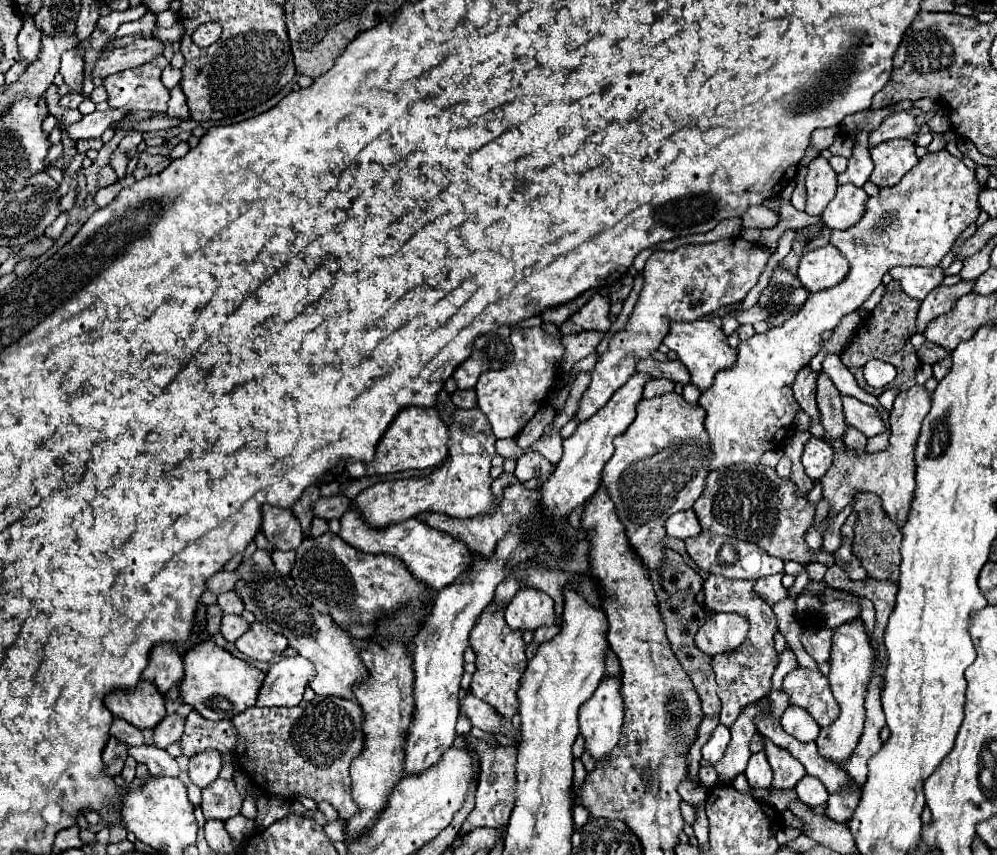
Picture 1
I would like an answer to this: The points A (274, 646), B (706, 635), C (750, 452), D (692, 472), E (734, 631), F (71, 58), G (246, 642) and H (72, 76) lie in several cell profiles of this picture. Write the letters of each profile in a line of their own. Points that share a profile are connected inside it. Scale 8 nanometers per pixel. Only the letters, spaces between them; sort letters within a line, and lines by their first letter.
A G
B E
C
D
F H

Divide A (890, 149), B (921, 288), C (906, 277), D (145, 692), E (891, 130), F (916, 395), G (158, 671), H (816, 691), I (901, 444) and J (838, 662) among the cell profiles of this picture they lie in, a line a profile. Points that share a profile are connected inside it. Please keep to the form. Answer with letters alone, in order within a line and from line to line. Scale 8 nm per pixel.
A
B C
D
E
F I
G
H
J

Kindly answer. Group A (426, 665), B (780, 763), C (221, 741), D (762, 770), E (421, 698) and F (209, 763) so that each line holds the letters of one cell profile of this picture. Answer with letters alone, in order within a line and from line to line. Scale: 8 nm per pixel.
A E
B
C
D
F

